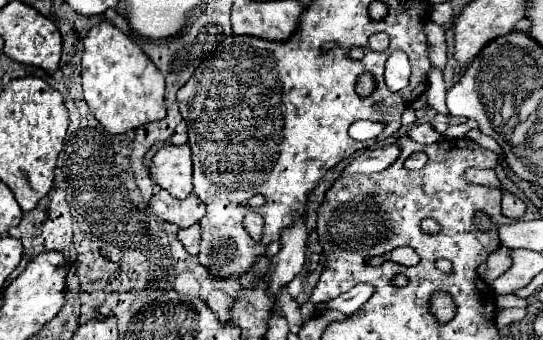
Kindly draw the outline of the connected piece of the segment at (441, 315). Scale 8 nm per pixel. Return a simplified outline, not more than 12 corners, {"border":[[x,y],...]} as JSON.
{"border":[[436,291],[430,300],[434,318],[442,324],[456,314],[448,292]]}

